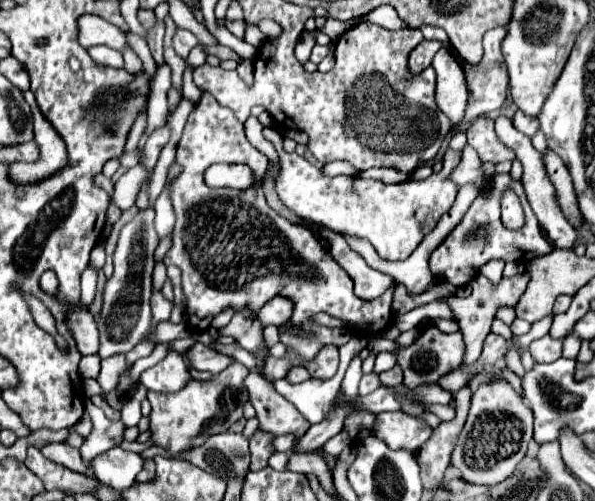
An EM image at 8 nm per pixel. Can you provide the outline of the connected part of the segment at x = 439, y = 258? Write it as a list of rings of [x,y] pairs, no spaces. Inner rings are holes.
[[[496,173],[492,177],[492,181],[480,191],[480,195],[476,197],[476,201],[470,205],[470,209],[466,211],[464,219],[450,231],[450,235],[432,251],[430,255],[430,271],[436,279],[446,281],[454,287],[466,287],[482,269],[482,265],[486,265],[492,259],[502,259],[502,261],[514,261],[514,263],[522,263],[526,265],[528,261],[540,257],[540,255],[548,255],[552,251],[552,245],[548,243],[544,231],[538,225],[536,215],[532,213],[522,183],[520,179],[512,179],[510,173]],[[510,187],[518,193],[522,207],[524,207],[524,225],[520,229],[508,229],[502,225],[500,219],[500,193]]]

